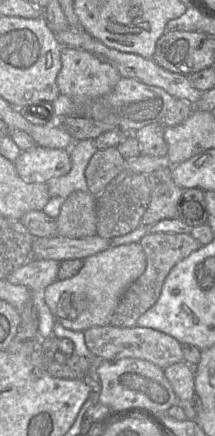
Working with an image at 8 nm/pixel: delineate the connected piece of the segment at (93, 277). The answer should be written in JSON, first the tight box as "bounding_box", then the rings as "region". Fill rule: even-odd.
{"bounding_box":[44,243,146,331],"region":[[[139,243],[109,247],[83,260],[83,267],[75,276],[57,280],[44,289],[44,299],[55,322],[63,327],[82,331],[110,324],[118,303],[129,288],[145,271],[146,257]]]}

